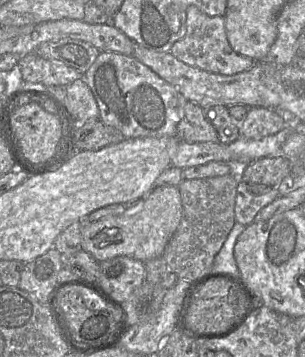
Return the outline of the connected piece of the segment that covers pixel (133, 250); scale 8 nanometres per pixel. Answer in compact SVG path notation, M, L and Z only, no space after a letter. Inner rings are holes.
M175 186L154 187L144 198L140 209L122 215L112 215L97 221L83 221L81 248L98 262L117 256L127 256L143 263L161 257L166 245L179 227L182 202Z

